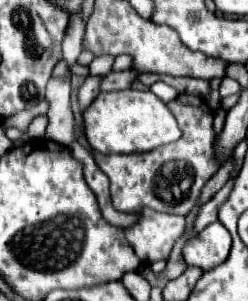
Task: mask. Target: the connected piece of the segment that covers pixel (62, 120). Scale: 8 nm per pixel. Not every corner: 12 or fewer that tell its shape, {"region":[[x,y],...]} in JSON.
{"region":[[71,66],[65,78],[52,77],[45,99],[46,137],[70,145],[74,115]]}

